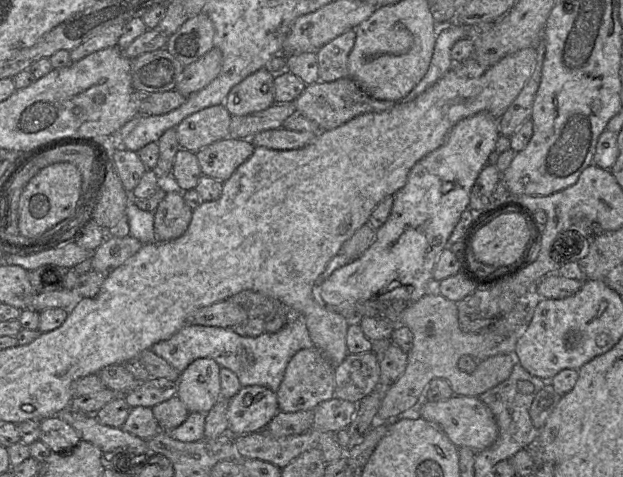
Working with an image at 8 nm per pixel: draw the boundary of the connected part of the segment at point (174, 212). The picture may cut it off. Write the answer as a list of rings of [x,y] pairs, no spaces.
[[[182,191],[167,192],[154,212],[157,241],[167,242],[182,236],[191,222],[192,211],[185,203]]]

